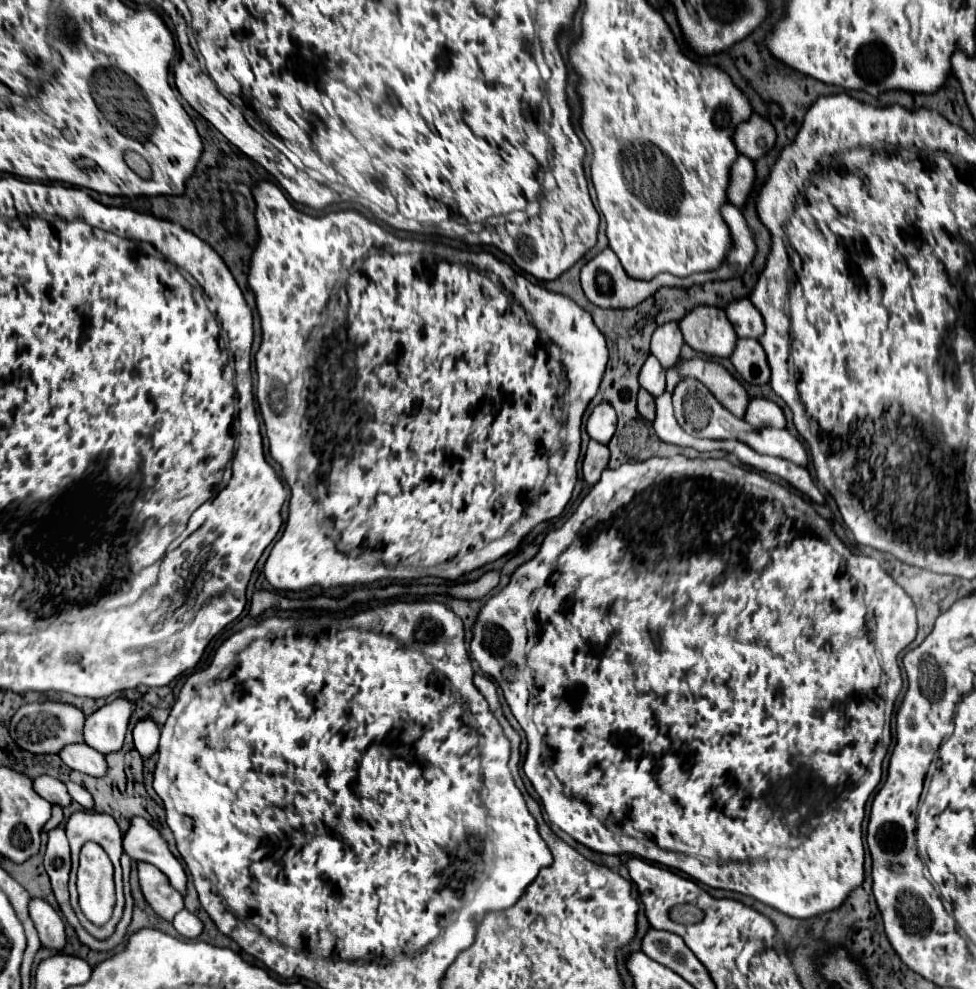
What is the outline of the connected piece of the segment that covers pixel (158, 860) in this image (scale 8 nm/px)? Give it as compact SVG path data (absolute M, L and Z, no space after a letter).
M138 816L132 820L128 832L124 834L124 852L136 862L154 864L158 870L162 870L168 876L170 884L182 896L186 894L186 882L188 882L186 870L174 858L160 832L144 818Z

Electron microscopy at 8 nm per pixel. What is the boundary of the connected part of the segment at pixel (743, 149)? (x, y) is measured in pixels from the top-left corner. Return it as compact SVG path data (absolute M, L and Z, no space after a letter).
M752 114L750 120L736 126L734 142L736 142L736 148L740 154L744 154L752 160L760 160L768 150L774 148L776 130L766 118Z

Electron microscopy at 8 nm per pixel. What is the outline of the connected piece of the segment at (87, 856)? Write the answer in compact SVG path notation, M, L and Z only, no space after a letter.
M86 842L80 852L78 894L80 908L92 924L102 926L112 918L114 910L112 862L96 842Z

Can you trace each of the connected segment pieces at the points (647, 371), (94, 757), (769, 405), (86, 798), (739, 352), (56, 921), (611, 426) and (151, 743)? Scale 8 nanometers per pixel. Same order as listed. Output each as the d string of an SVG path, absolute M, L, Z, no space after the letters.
M652 354L648 356L648 360L640 370L640 386L646 388L652 396L660 396L666 390L666 370Z
M70 744L70 746L66 746L66 750L60 752L60 758L64 760L64 764L68 768L78 770L78 772L88 774L88 776L100 778L108 770L106 756L98 754L98 750L94 750L88 744Z
M752 398L744 420L750 422L754 428L758 428L758 426L786 428L786 416L784 416L782 408L766 398Z
M68 784L68 786L70 786L68 792L70 792L70 796L72 796L74 802L78 802L82 808L92 808L94 806L94 802L90 798L90 792L86 788L82 788L78 784Z
M738 340L734 354L730 356L734 368L740 376L750 384L768 384L770 382L770 366L766 362L766 352L758 340Z
M32 898L30 900L30 918L40 934L42 946L62 950L66 946L66 932L64 932L64 922L56 914L56 910L42 898Z
M606 402L598 404L586 422L586 430L592 440L608 444L616 432L616 410Z
M146 718L136 724L134 728L134 744L140 752L140 756L146 760L158 750L158 740L160 740L160 728L156 726L154 720Z

